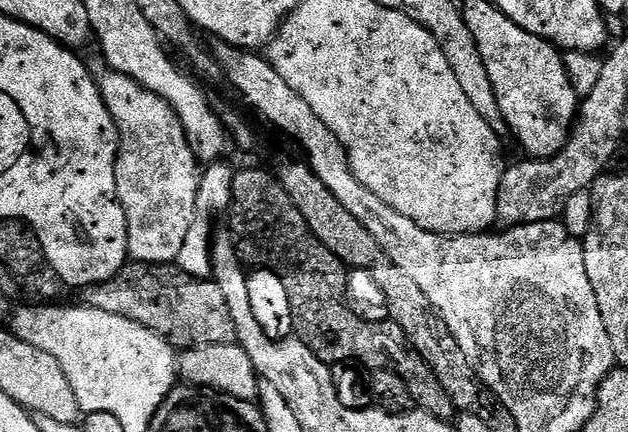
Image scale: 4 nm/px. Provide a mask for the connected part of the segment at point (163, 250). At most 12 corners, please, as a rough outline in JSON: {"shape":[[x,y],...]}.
{"shape":[[90,61],[127,255],[178,261],[201,175],[177,114]]}

